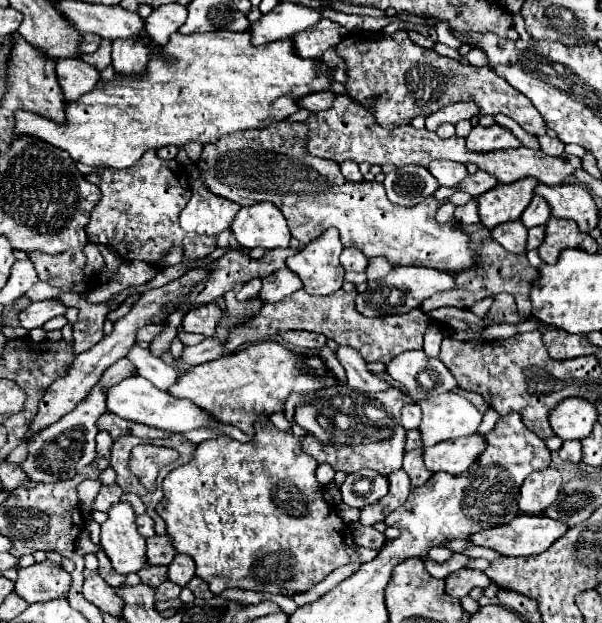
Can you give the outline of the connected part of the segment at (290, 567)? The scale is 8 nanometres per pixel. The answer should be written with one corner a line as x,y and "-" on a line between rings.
259,417
255,421
255,427
257,427
257,433
255,433
255,439
251,443
239,443
239,441
229,439
229,437
217,437
217,439
207,439
207,441
199,443
197,449
195,449
193,461
173,469
163,481
163,491
165,491
167,501
163,499
161,505
157,507
157,511
167,523
167,533
171,537
171,543
175,545
177,553
185,553
185,555
193,557
193,561
197,565
197,577
207,581
209,589
215,595
221,595
225,589
231,589
231,587
251,589
251,591
257,591
257,593
273,593
273,595
279,595
281,591
301,593
301,591
307,591
307,589
315,587
317,583
321,583
337,567
343,567
343,565
349,565
349,563
367,563
367,561
375,559
377,551
363,549
363,547
355,545
351,527
337,515
335,505
325,501
325,489
315,477
317,461
303,451
303,445
301,445
303,439
295,437
291,431
277,431
277,427
267,417

